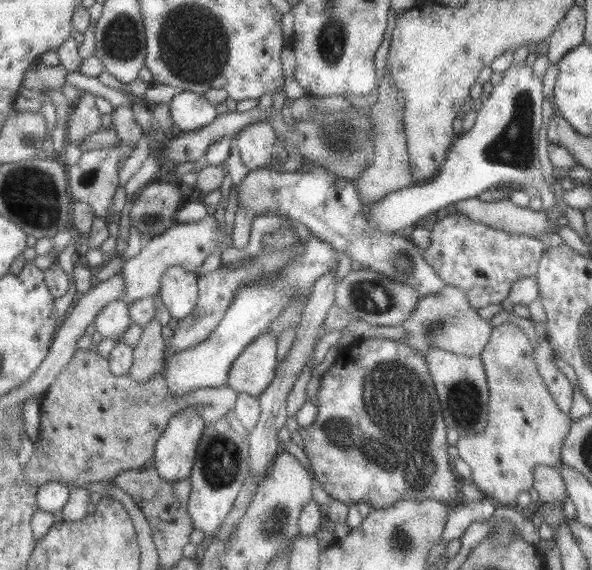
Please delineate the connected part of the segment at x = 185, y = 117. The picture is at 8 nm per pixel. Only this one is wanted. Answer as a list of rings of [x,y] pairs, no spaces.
[[[180,91],[170,107],[174,123],[184,133],[209,126],[221,116],[216,103],[211,102],[204,93]]]

